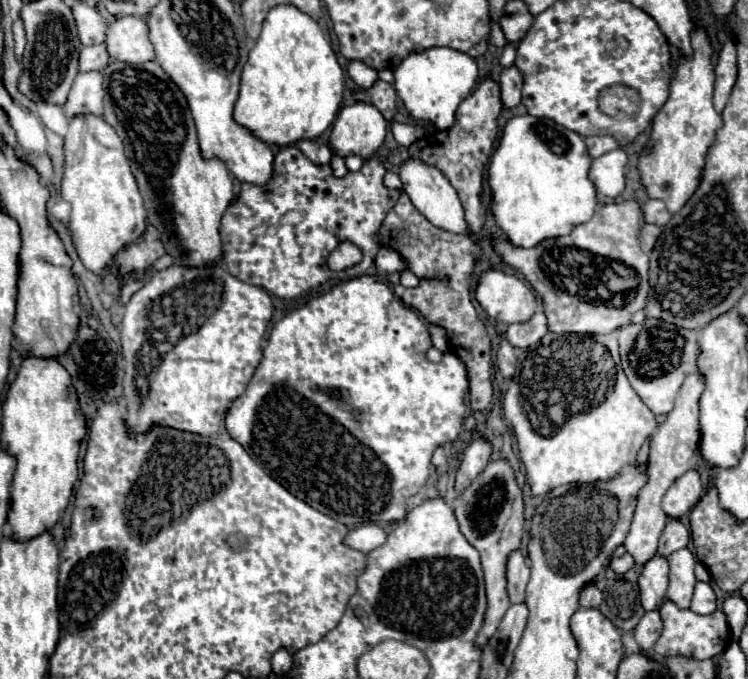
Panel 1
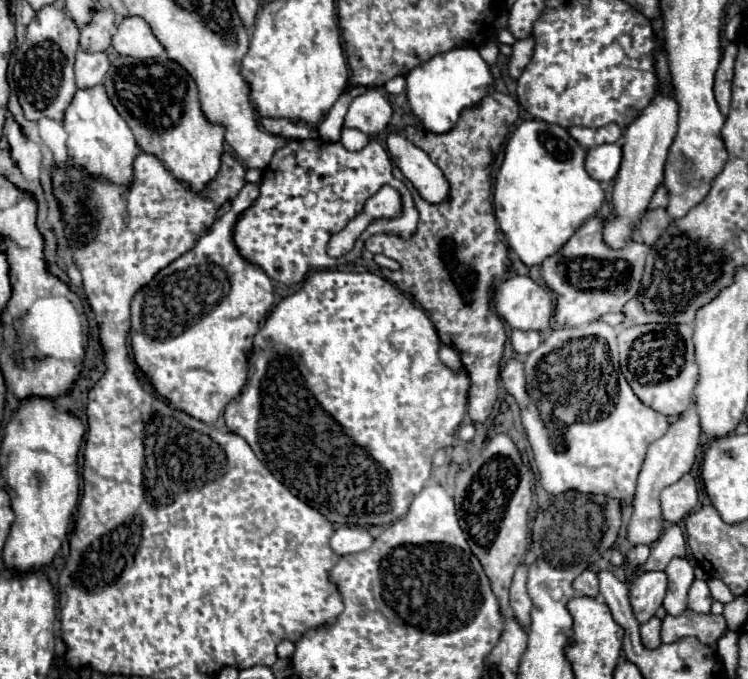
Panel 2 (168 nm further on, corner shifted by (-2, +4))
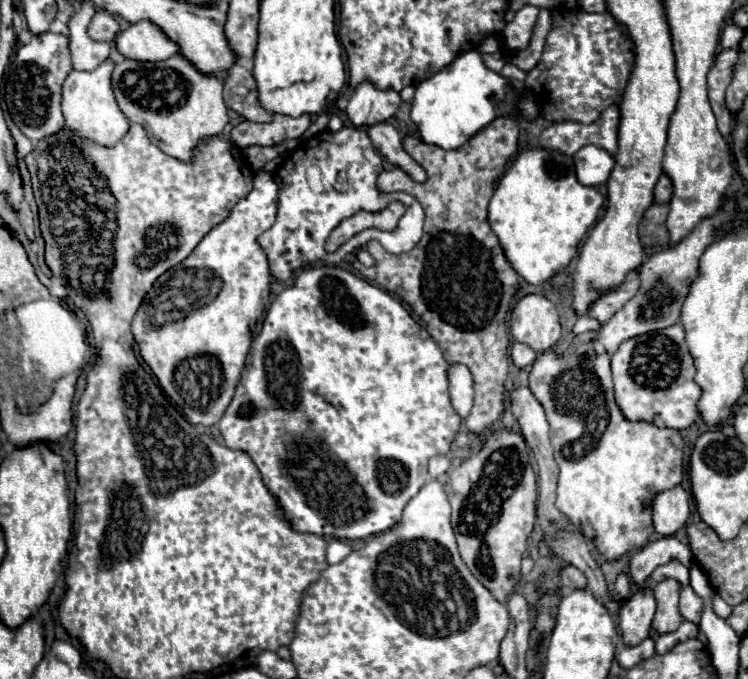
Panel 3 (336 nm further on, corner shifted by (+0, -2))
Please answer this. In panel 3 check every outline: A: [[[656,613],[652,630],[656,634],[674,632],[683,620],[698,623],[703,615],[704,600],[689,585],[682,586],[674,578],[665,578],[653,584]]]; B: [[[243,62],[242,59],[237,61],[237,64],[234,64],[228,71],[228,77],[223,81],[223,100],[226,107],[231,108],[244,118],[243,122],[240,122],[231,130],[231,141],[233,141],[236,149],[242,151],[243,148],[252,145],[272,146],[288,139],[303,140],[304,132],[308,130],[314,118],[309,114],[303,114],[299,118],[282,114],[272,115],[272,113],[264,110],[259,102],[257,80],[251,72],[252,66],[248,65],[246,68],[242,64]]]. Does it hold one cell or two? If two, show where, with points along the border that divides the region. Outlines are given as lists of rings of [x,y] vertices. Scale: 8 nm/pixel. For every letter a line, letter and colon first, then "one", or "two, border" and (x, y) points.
A: two, border (683, 586), (678, 598), (678, 610), (683, 619)
B: two, border (273, 115), (270, 121), (263, 123), (244, 119)

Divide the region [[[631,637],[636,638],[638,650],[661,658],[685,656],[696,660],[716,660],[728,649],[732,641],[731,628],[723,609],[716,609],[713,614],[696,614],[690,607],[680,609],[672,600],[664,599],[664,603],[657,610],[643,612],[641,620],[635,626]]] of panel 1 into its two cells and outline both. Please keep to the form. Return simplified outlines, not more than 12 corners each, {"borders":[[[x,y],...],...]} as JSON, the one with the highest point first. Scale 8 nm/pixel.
{"borders":[[[664,599],[650,654],[716,660],[732,641],[723,609]],[[659,610],[643,612],[635,627],[638,650],[650,653],[662,632]]]}

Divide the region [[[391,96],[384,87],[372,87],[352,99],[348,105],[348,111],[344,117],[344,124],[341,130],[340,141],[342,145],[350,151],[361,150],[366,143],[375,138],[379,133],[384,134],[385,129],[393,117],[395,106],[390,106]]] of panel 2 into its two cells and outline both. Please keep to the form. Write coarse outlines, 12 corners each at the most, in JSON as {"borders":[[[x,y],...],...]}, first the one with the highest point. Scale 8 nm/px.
{"borders":[[[384,87],[348,105],[343,126],[384,134],[395,109]],[[343,126],[340,141],[350,151],[361,150],[371,139],[357,128]]]}

